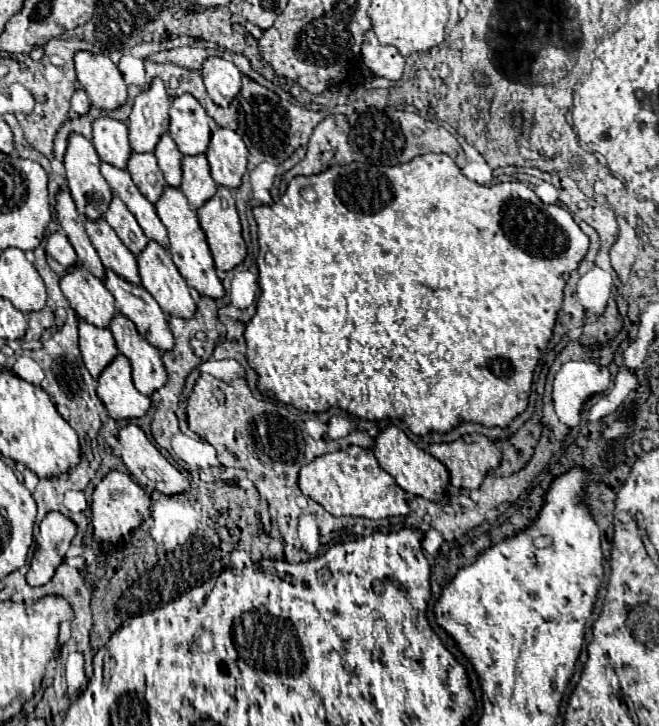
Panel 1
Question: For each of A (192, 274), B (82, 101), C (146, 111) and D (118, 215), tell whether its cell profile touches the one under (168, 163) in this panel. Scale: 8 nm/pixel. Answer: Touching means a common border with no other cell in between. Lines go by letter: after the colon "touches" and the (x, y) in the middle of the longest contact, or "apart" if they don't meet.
A: touches (173, 186)
B: apart
C: touches (159, 140)
D: apart

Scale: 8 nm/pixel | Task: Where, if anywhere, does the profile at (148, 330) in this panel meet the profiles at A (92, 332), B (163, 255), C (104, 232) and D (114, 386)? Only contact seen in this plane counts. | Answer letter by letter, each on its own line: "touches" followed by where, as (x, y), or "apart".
A: apart
B: touches (154, 299)
C: touches (122, 276)
D: apart

